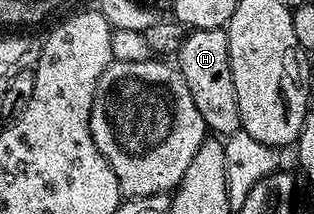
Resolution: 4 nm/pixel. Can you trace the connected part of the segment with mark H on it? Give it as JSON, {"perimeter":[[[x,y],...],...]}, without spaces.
{"perimeter":[[[223,28],[191,30],[179,45],[176,66],[188,85],[188,93],[192,93],[192,101],[196,101],[196,109],[200,109],[200,117],[204,117],[207,132],[229,137],[242,130],[236,85],[232,81],[228,37]]]}

